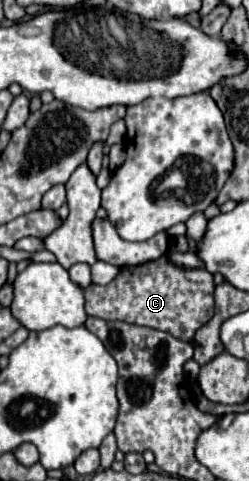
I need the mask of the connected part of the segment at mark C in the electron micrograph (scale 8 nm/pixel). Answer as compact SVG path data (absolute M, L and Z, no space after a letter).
M162 255L138 267L122 267L118 277L104 287L90 285L84 291L84 299L90 317L136 323L192 341L194 333L214 315L214 281L206 269L184 269Z

